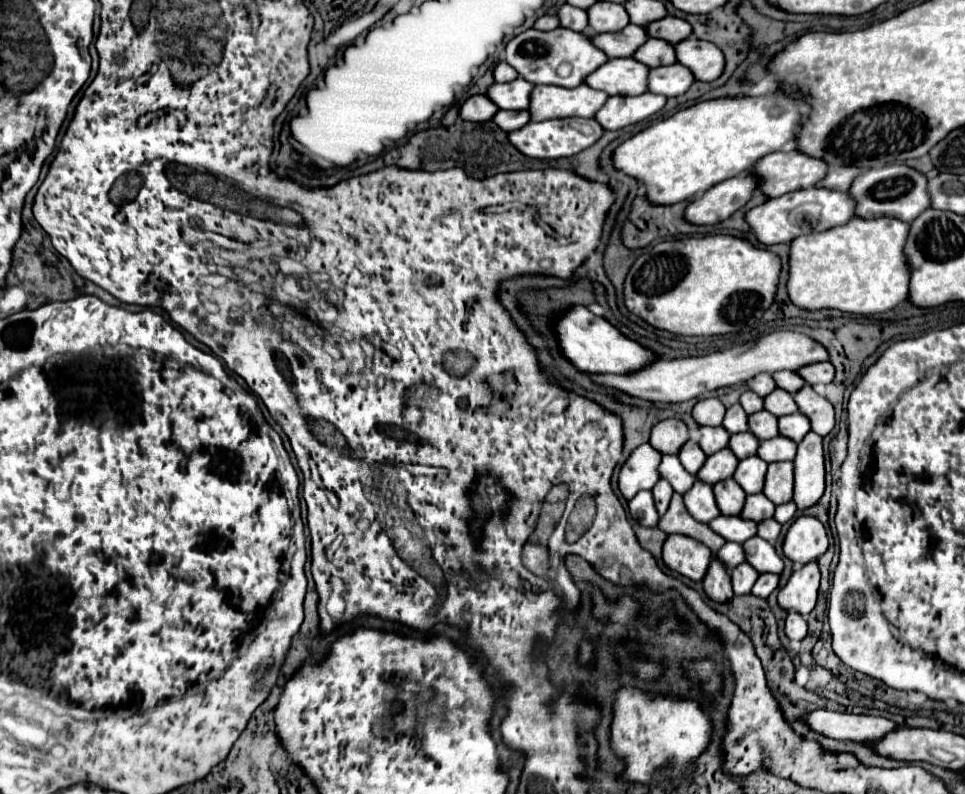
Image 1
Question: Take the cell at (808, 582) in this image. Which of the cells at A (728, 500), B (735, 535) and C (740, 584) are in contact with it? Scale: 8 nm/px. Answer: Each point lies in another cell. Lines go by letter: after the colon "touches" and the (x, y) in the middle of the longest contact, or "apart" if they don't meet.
A: apart
B: apart
C: apart

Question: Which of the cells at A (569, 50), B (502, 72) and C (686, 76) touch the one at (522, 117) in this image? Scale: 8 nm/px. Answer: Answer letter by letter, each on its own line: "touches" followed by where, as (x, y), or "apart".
A: apart
B: apart
C: apart

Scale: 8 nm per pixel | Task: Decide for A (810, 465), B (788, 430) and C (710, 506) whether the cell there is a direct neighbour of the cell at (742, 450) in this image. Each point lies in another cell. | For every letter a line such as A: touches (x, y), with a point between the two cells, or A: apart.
A: apart
B: apart
C: apart

